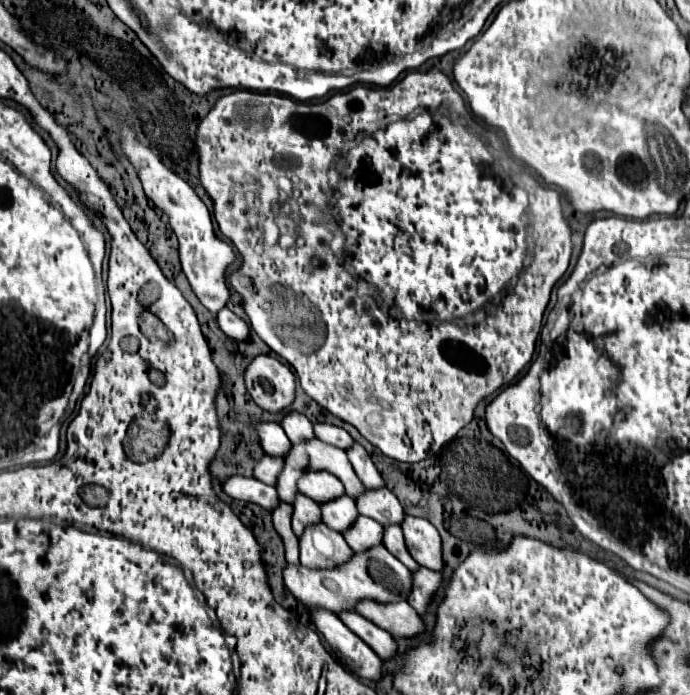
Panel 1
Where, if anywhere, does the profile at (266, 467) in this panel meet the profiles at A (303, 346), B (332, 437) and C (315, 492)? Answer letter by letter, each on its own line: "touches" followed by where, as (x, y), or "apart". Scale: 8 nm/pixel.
A: apart
B: apart
C: apart

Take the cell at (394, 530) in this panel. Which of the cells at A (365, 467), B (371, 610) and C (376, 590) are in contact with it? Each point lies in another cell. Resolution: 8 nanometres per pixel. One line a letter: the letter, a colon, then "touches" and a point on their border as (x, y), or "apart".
A: apart
B: apart
C: touches (395, 557)

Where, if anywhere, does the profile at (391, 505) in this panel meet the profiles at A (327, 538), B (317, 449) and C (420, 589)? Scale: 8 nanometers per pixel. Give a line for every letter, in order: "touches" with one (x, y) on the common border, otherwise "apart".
A: apart
B: touches (358, 492)
C: apart

